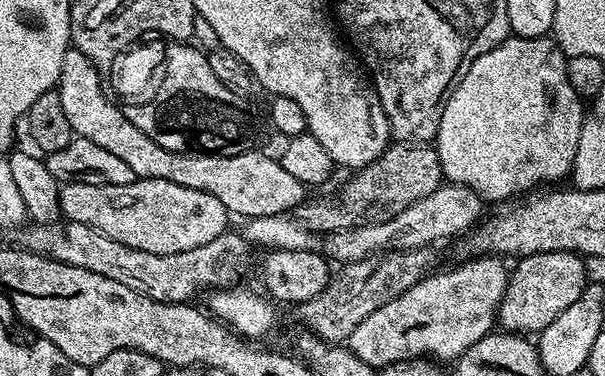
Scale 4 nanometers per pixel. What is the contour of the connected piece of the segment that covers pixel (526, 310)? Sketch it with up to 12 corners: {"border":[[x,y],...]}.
{"border":[[575,253],[520,258],[496,324],[540,334],[585,290]]}

